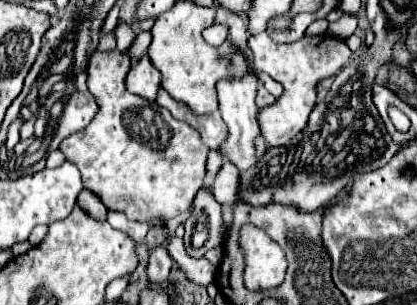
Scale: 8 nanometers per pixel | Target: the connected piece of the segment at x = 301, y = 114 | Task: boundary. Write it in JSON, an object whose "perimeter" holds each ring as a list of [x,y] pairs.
{"perimeter":[[[266,32],[250,36],[248,46],[254,54],[254,69],[267,73],[284,85],[284,94],[280,100],[276,100],[272,106],[264,106],[258,112],[258,124],[264,140],[270,146],[284,146],[294,134],[304,130],[308,116],[316,104],[316,82],[334,76],[340,68],[344,68],[352,52],[342,40],[332,36],[304,36],[292,44],[276,44]]]}

